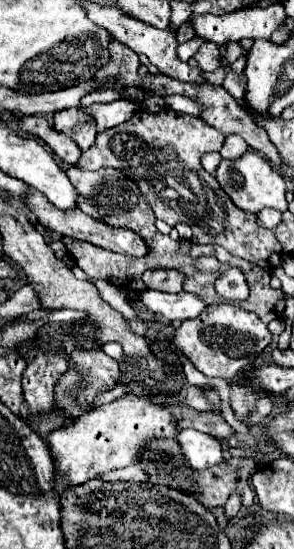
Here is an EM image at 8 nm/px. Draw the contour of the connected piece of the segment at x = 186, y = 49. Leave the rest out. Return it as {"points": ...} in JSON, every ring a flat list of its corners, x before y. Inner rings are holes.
{"points":[[194,36,192,40,188,40,188,42,182,42,180,46,178,46,178,56,184,60,184,62,188,62,194,54,196,54,196,50,204,44,206,40,202,38,202,36]]}

